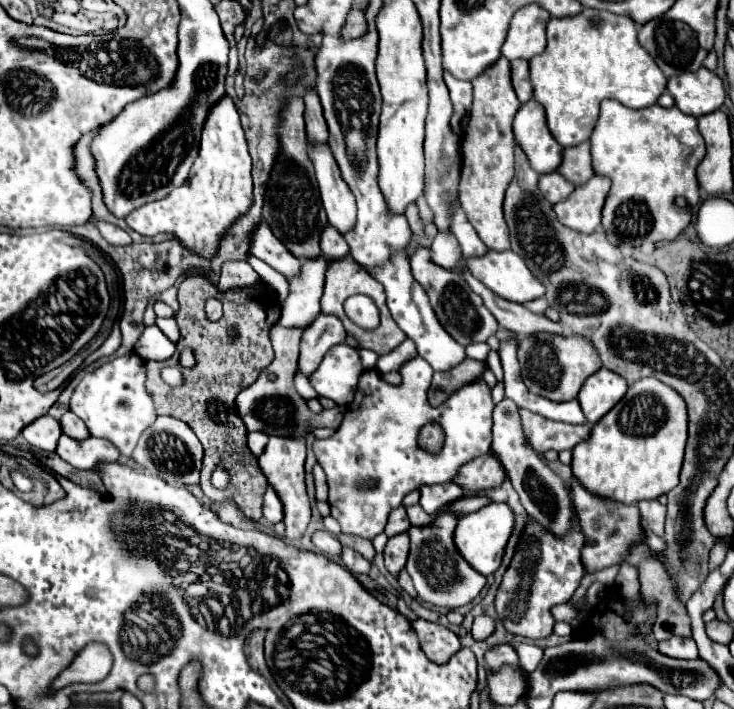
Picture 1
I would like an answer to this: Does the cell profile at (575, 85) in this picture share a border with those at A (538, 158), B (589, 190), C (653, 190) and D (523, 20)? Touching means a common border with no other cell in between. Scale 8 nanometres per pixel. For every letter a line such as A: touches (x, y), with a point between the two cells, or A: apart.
A: touches (546, 123)
B: apart
C: touches (618, 102)
D: touches (545, 42)

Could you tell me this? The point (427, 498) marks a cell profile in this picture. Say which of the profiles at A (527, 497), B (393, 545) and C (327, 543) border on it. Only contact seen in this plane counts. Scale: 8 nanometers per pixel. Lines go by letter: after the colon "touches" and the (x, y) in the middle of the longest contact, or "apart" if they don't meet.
A: apart
B: apart
C: apart

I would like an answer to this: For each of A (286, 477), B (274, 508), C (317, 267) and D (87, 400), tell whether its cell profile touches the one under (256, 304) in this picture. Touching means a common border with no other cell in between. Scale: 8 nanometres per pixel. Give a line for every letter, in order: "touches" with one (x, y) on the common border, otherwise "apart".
A: touches (262, 471)
B: touches (262, 501)
C: touches (280, 313)
D: touches (153, 401)

